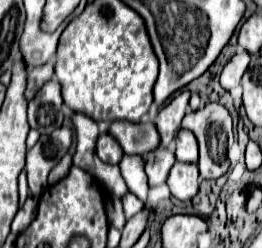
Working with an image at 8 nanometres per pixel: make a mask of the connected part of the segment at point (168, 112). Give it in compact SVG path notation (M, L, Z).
M181 90L167 106L163 106L159 110L155 124L157 124L159 136L161 136L161 146L167 146L175 138L175 132L179 130L181 120L187 114L189 96L191 96L189 90Z

